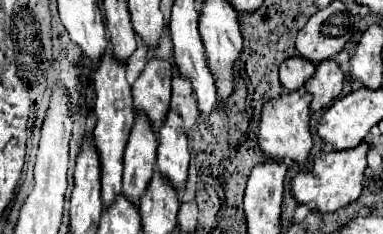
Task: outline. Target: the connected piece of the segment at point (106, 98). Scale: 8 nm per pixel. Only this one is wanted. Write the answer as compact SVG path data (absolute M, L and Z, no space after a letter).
M109 50L109 54L105 54L101 58L101 64L93 76L93 84L95 84L95 116L97 116L97 124L93 130L93 144L99 152L99 160L101 160L101 198L103 198L103 206L109 208L115 198L121 194L121 170L123 170L123 152L125 152L125 142L129 140L131 134L131 126L135 122L135 108L133 108L133 96L131 96L131 86L125 80L125 66L121 62L117 62Z

